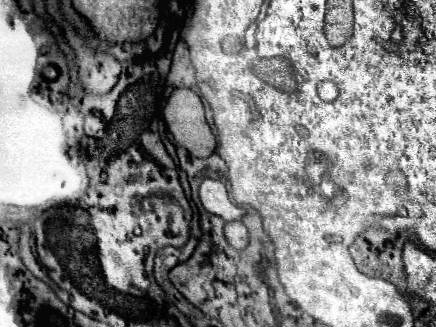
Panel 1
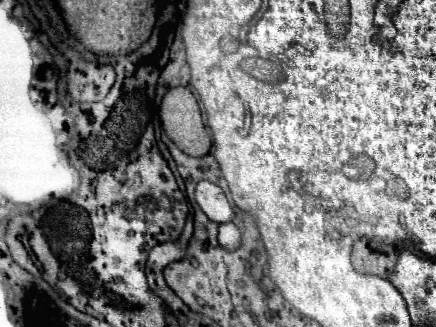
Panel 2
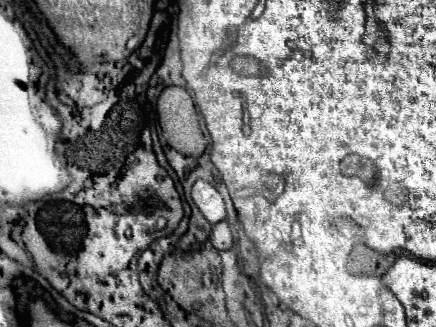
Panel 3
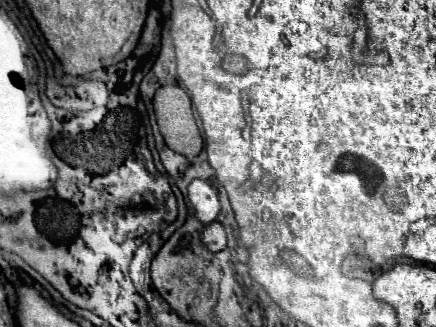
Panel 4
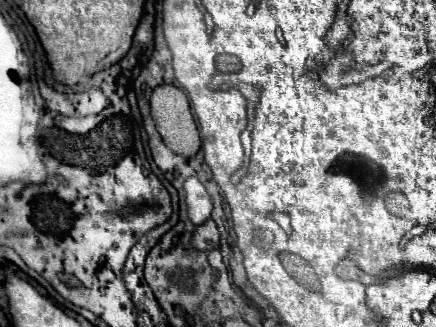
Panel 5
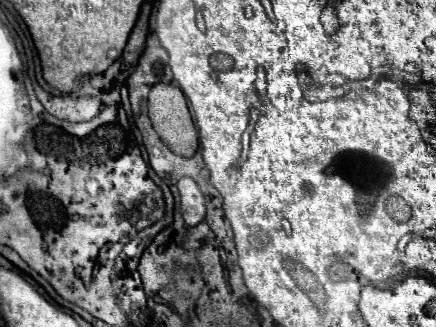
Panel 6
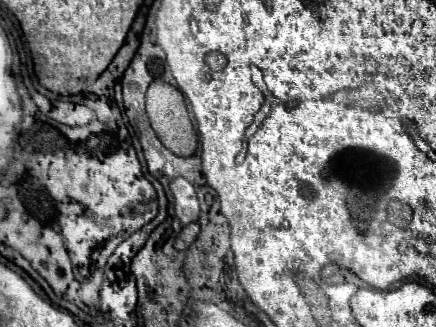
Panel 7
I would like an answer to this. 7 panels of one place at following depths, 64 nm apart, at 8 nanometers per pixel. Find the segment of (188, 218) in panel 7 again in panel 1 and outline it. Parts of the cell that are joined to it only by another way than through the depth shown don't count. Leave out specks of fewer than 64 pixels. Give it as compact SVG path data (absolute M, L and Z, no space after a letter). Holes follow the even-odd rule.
M206 178L202 184L200 184L200 202L202 206L206 208L206 212L214 214L214 216L220 216L224 218L226 222L232 222L232 220L240 220L244 216L244 208L236 206L230 198L228 198L228 192L224 188L224 184L220 180L210 180Z

